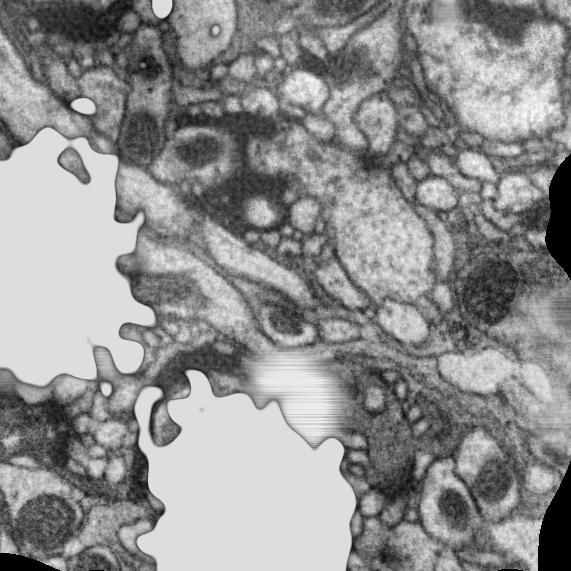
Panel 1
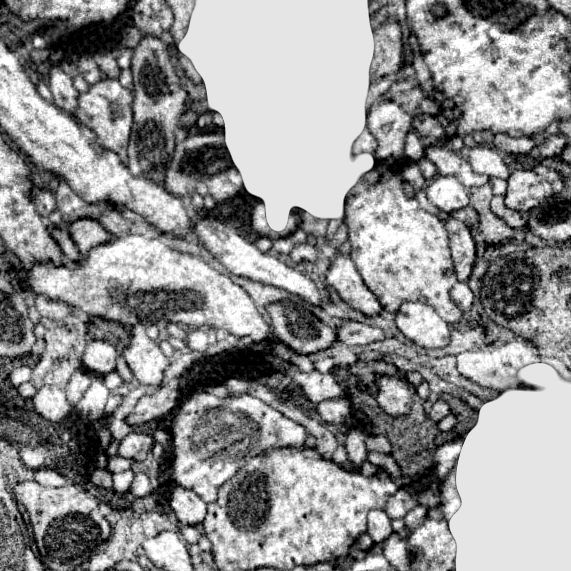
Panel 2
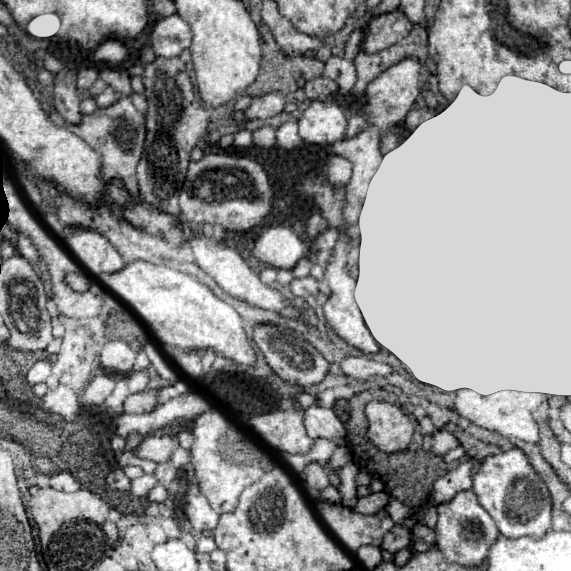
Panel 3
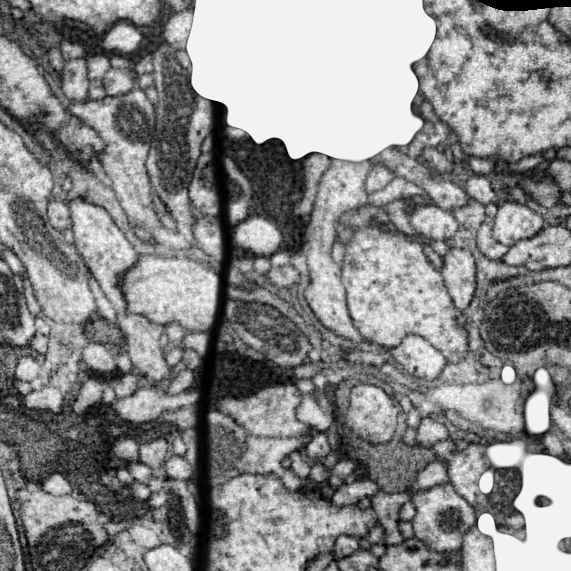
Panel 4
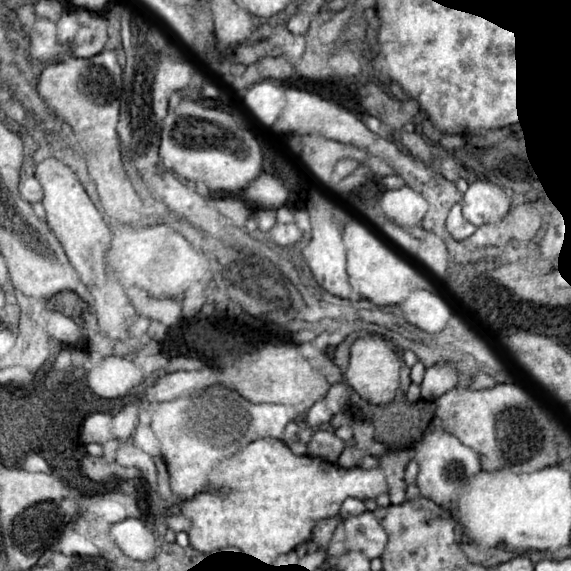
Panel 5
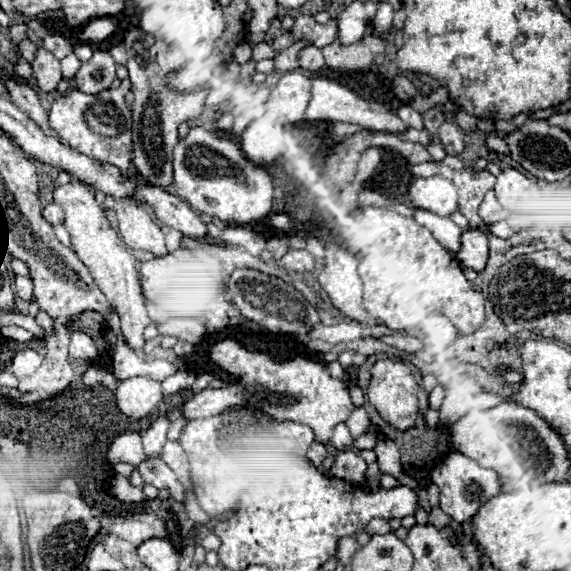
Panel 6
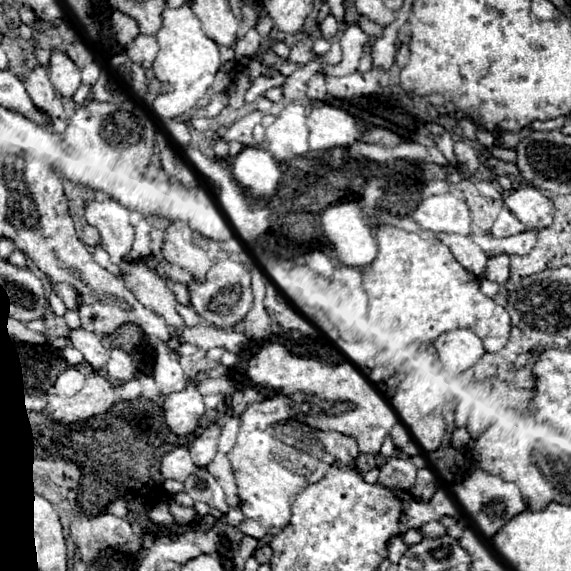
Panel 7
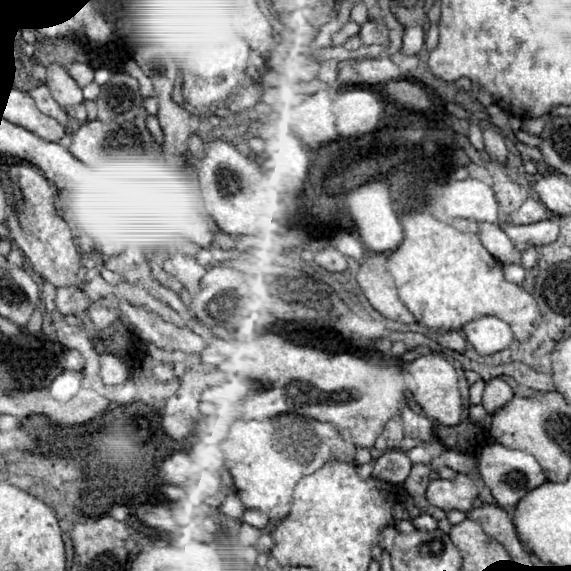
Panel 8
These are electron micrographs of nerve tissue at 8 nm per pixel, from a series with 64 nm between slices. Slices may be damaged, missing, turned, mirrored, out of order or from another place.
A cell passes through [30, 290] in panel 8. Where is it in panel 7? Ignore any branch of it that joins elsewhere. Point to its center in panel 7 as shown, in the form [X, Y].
[20, 293]

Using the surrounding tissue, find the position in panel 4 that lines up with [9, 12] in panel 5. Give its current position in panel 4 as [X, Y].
[36, 49]

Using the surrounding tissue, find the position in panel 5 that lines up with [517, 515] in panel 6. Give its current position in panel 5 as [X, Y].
[495, 493]

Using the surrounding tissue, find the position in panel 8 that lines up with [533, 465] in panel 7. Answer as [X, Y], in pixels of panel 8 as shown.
[550, 441]

